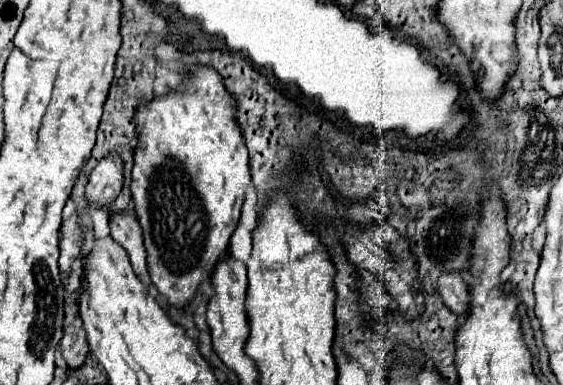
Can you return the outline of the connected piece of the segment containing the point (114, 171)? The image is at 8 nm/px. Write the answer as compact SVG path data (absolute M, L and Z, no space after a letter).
M105 157L91 171L89 183L85 187L87 205L109 205L115 201L123 187L123 165L119 165L119 157Z

